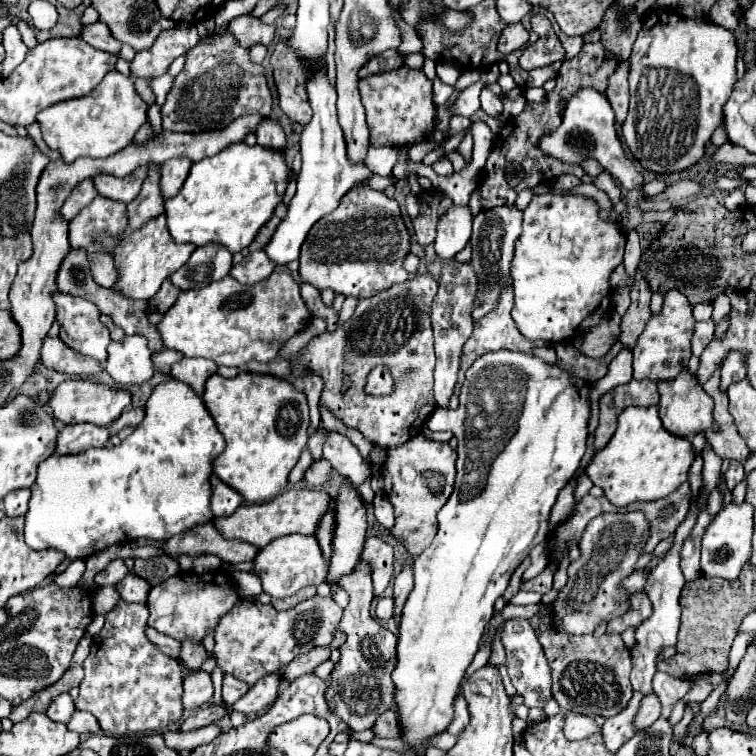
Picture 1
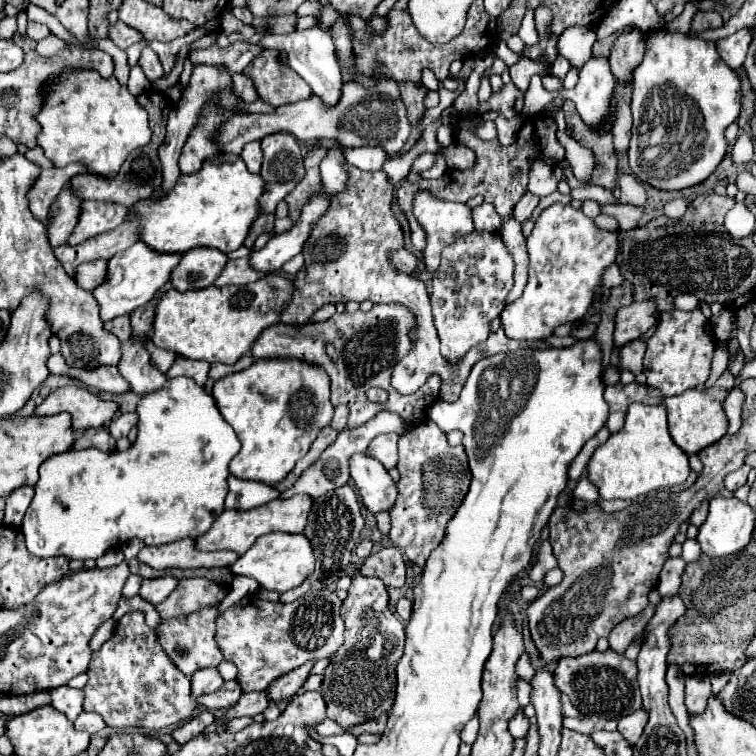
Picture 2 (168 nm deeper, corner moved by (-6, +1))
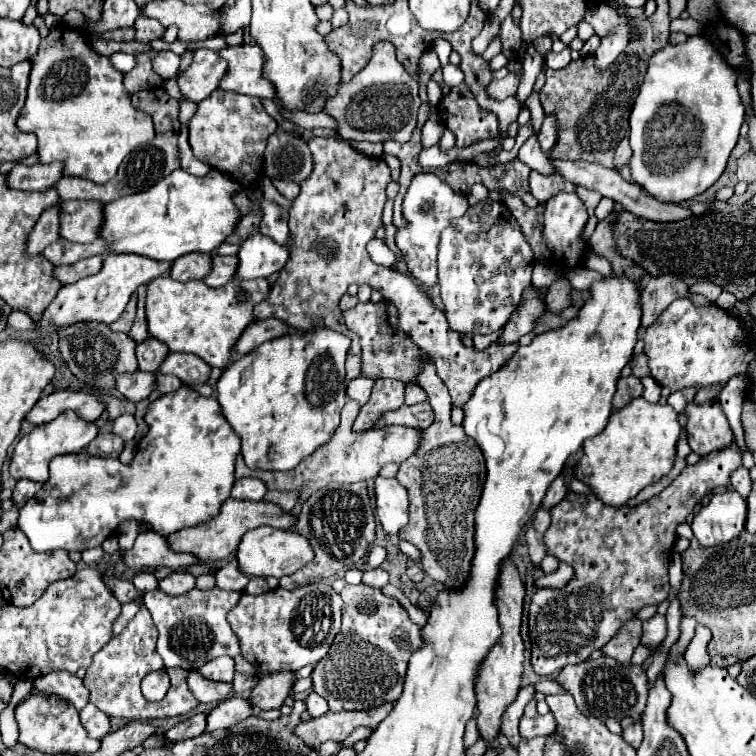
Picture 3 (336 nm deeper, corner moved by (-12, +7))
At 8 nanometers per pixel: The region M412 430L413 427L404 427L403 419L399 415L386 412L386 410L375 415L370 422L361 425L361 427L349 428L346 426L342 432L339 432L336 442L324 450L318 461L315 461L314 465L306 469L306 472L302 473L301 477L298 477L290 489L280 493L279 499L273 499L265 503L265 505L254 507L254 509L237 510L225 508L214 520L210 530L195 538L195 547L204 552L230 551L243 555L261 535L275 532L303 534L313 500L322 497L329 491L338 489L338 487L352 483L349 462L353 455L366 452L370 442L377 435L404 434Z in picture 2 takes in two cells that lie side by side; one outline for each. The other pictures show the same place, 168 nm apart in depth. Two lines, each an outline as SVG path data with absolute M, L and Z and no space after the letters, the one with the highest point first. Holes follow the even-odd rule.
M386 410L375 415L370 422L361 425L361 427L349 428L346 426L342 432L339 432L336 442L324 450L320 458L318 458L318 461L315 461L314 465L306 469L306 472L302 473L301 477L298 477L297 481L292 484L290 489L280 493L279 499L287 500L290 497L294 497L294 495L301 494L311 497L311 499L314 500L318 499L318 497L322 497L325 493L329 493L329 491L334 491L338 489L338 487L352 483L349 462L353 455L366 452L370 442L373 441L377 435L392 433L404 434L412 430L413 427L404 427L403 419L401 419L399 415L386 412Z
M301 494L294 495L287 500L273 499L265 505L259 505L254 509L237 510L224 509L214 520L214 524L206 533L195 538L195 547L204 552L230 551L243 555L254 542L268 533L283 532L291 534L303 534L306 528L306 520L312 508L313 499Z

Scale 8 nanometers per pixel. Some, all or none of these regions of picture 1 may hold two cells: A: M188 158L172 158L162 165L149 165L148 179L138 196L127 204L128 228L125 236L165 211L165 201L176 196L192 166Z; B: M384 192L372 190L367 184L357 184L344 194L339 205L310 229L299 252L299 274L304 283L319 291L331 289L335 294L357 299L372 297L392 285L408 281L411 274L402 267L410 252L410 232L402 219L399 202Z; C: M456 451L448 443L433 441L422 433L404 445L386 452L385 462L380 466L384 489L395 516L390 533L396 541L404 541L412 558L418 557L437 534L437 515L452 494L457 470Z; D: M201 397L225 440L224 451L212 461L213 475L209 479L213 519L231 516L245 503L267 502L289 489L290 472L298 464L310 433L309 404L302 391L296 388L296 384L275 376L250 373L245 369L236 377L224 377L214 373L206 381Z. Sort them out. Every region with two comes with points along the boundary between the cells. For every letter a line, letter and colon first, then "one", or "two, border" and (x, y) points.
A: two, border (159, 165), (158, 187), (164, 201)
B: one
C: one
D: two, border (213, 475), (217, 475), (232, 487), (240, 495), (244, 503)

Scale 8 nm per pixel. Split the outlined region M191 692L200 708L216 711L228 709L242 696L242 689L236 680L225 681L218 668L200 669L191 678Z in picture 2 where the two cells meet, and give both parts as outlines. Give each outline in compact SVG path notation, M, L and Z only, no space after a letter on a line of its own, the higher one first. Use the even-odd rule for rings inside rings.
M218 668L200 669L194 673L191 678L191 692L193 698L198 698L199 695L213 693L222 688L225 680L218 672Z
M236 680L225 681L221 689L213 691L213 693L206 693L195 698L200 708L205 710L216 711L216 709L228 709L242 696L242 689Z

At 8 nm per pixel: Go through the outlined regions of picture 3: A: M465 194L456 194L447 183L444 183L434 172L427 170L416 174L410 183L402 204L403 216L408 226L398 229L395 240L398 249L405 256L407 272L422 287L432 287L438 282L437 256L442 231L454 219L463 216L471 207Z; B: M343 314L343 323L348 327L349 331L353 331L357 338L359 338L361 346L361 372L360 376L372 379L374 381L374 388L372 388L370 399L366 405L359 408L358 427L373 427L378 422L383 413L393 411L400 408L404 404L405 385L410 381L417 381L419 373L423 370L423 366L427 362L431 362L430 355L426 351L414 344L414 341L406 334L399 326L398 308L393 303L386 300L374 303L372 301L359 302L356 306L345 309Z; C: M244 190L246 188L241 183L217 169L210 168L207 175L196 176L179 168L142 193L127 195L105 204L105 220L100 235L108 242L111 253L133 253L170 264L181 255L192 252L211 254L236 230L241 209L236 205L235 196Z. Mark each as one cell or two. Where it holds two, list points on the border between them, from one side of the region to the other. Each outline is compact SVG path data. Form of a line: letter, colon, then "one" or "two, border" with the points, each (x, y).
A: one
B: two, border (374, 382), (378, 378), (388, 377), (397, 379), (405, 384)
C: one

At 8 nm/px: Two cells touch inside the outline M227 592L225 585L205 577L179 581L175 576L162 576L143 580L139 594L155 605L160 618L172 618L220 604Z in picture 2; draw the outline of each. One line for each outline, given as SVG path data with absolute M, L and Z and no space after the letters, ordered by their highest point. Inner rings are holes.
M162 576L156 579L143 580L140 589L140 597L152 603L159 605L163 603L179 585L179 580L175 576Z
M194 577L194 579L184 579L179 581L176 590L164 600L163 603L155 605L160 618L172 618L179 616L186 616L194 612L198 612L199 609L207 608L210 605L220 604L222 599L227 595L228 589L225 585L209 581L205 577Z

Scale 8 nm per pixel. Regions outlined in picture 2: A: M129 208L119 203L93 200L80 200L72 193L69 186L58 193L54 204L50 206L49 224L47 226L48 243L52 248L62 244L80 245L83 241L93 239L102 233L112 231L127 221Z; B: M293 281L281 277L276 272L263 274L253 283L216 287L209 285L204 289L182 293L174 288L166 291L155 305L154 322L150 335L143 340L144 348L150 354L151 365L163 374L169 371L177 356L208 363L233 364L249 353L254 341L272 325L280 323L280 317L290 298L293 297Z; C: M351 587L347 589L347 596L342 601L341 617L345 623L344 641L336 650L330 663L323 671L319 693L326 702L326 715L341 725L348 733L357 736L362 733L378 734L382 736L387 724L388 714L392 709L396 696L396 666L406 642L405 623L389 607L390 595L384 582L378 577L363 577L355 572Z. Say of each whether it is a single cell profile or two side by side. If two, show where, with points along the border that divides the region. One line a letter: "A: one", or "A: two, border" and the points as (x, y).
A: two, border (82, 200), (79, 205), (79, 215), (76, 224), (66, 241), (67, 243)
B: two, border (149, 335), (150, 339), (157, 346), (171, 350), (176, 356)
C: two, border (387, 714), (382, 712), (364, 722), (355, 724), (347, 730)

